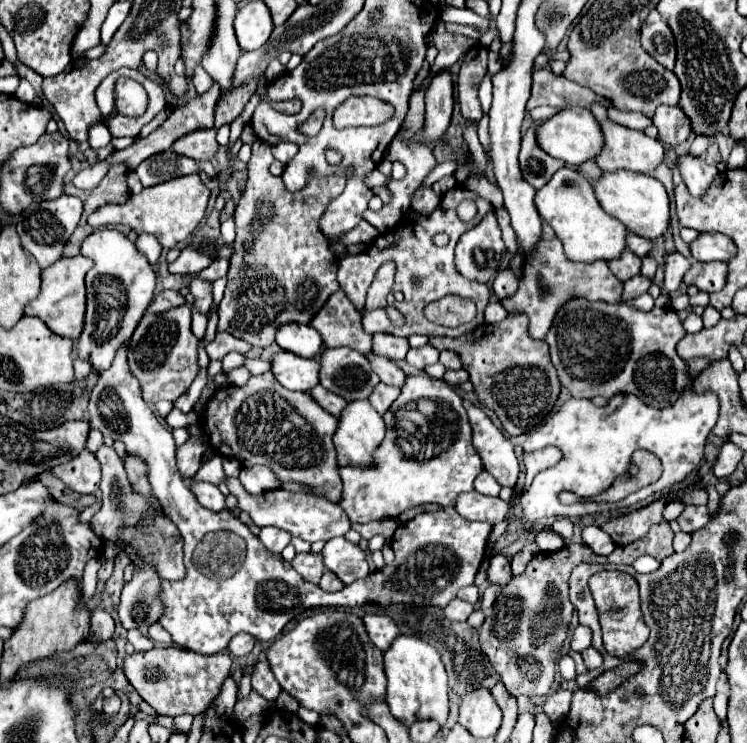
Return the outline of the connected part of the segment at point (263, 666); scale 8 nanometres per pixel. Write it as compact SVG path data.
M262 651L258 661L254 663L254 669L252 669L252 689L258 691L268 701L276 701L278 695L282 693L280 683L276 681L276 677L272 677L272 669L268 669L266 651Z

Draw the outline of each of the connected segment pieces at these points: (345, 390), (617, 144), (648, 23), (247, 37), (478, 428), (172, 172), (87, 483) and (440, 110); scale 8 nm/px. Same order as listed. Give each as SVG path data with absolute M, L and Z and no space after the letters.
M324 349L320 355L320 385L346 401L366 399L380 383L364 355L354 349Z
M594 105L590 111L594 113L596 121L600 123L602 133L604 133L604 149L596 157L596 163L602 171L630 169L630 171L638 171L638 173L650 173L652 169L656 169L662 163L664 149L662 149L662 143L658 139L648 137L644 131L634 131L634 129L628 129L624 125L610 121L608 115L606 115L606 109L600 107L600 105Z
M650 11L642 25L642 47L666 69L674 69L676 63L676 43L668 23L662 21L658 11Z
M250 1L246 7L238 9L234 19L234 29L242 51L260 49L268 41L274 29L270 11L264 5L264 1Z
M464 399L464 409L468 411L472 425L472 443L480 453L484 469L500 485L514 487L520 473L520 465L514 455L512 443L500 433L500 429L490 421L490 417L480 407Z
M172 149L158 153L158 155L152 155L136 167L136 173L138 173L144 187L152 187L152 185L176 179L180 175L182 177L194 175L194 173L198 175L200 171L202 171L202 167L196 161L192 161L190 157L178 155Z
M82 449L72 461L56 465L52 473L78 493L96 493L100 485L100 463L88 449Z
M442 69L434 75L428 91L426 91L426 123L424 135L428 141L436 141L444 135L450 125L454 107L452 97L452 75L448 69Z

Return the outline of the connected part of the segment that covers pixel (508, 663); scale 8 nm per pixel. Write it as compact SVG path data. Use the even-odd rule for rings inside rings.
M576 543L556 553L538 553L524 573L500 591L492 615L480 627L480 645L510 695L548 695L556 671L556 653L568 635L574 611L568 599L568 579L576 565L594 557L596 553L590 547ZM510 627L516 627L516 631L510 631Z

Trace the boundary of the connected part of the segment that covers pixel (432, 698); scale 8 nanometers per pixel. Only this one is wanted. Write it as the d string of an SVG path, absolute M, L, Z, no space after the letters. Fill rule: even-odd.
M414 635L396 637L388 651L384 651L384 673L388 677L386 703L398 721L412 725L416 719L432 717L444 727L448 717L448 679L440 655L432 645Z

